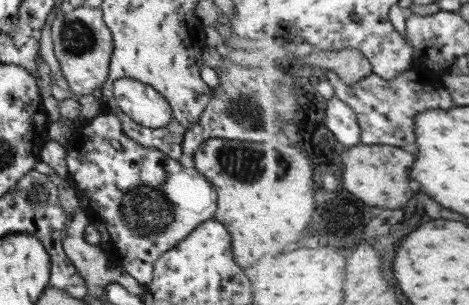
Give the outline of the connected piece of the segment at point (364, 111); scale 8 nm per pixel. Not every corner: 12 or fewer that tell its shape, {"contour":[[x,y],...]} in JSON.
{"contour":[[424,62],[397,79],[326,76],[359,114],[364,145],[417,152],[417,114],[453,108]]}

